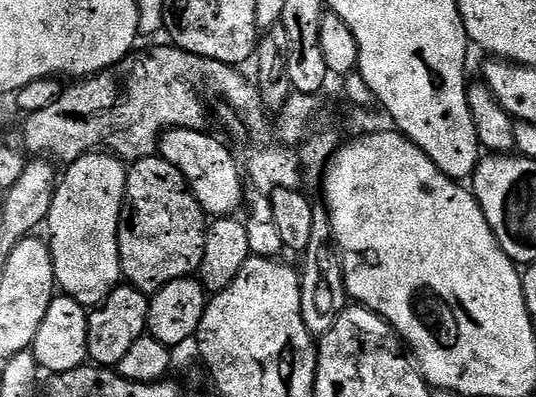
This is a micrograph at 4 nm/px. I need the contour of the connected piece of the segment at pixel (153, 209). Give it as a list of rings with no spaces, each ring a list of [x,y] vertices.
[[[143,158],[140,162],[130,163],[127,172],[127,196],[125,217],[119,223],[119,259],[123,269],[122,277],[130,285],[136,286],[144,294],[156,294],[165,284],[173,280],[190,278],[198,271],[205,256],[205,236],[209,225],[208,215],[199,207],[199,202],[186,178],[163,158]]]

